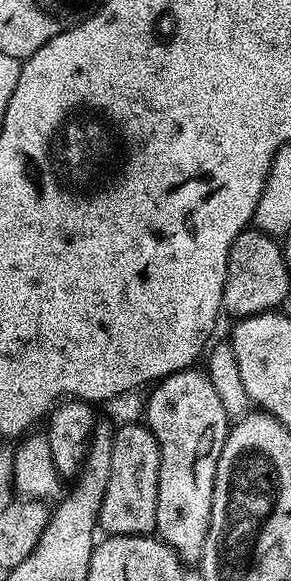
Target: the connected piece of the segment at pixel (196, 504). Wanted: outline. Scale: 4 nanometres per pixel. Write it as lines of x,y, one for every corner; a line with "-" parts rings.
189,368
175,370
151,387
152,395
148,398
148,419
146,425
158,446
160,467
158,468
158,510
156,529
161,542
172,547
185,563
199,563
200,549
204,547
206,532
210,524
210,508
214,490
214,472
224,437
228,434
230,415
222,408
210,376
203,370

